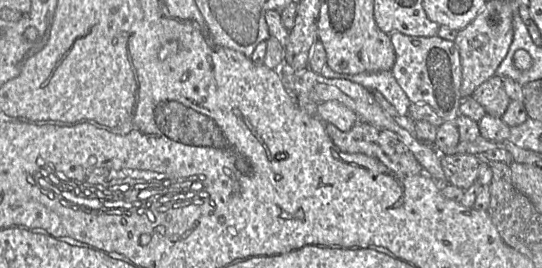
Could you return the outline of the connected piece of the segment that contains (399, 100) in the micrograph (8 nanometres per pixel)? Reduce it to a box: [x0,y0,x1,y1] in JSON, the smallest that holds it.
[321,66,411,116]

